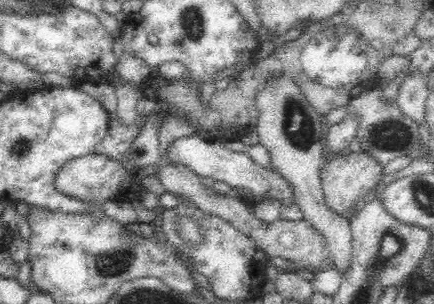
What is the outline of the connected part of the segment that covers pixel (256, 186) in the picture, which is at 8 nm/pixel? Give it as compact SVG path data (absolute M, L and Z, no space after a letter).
M195 134L195 136L187 136L187 138L181 138L181 140L175 140L167 148L165 156L173 164L189 166L193 172L197 172L199 180L201 178L207 178L209 182L219 182L221 180L221 182L229 184L233 190L239 188L239 190L245 190L245 192L249 192L253 196L261 196L265 200L277 200L283 206L291 206L291 204L297 202L297 198L295 198L297 194L295 194L293 186L279 172L259 166L257 162L253 162L243 152L227 150L227 146L223 146L221 140L217 140L217 138L201 138L199 134Z

